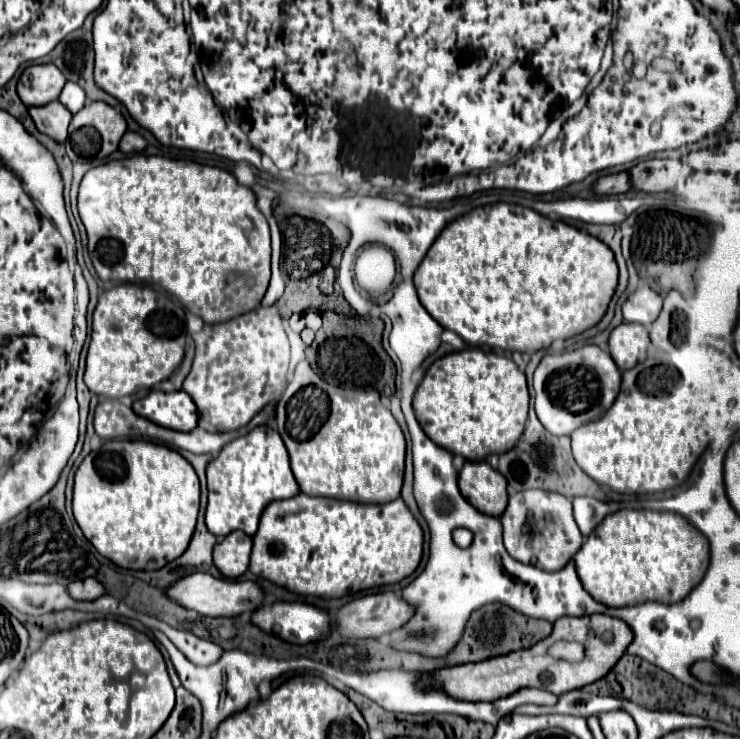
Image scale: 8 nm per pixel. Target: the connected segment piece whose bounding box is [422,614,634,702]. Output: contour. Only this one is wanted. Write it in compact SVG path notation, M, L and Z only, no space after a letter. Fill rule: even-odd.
M590 614L590 616L580 616L580 618L564 616L554 622L554 630L548 638L540 640L536 646L532 646L528 650L518 650L518 652L512 652L506 656L496 656L496 658L484 660L484 662L442 668L440 672L434 672L434 674L422 674L422 682L424 684L436 682L436 686L440 686L450 696L462 698L462 700L474 700L474 702L478 702L478 700L494 702L494 700L514 694L520 688L538 688L538 690L546 690L546 692L560 696L564 692L584 688L584 686L600 680L602 676L606 676L608 670L626 652L632 638L634 638L634 634L632 634L630 626L620 618L612 618L612 616L604 616L604 614ZM558 640L582 642L586 646L586 658L578 664L554 660L548 654L548 648Z

